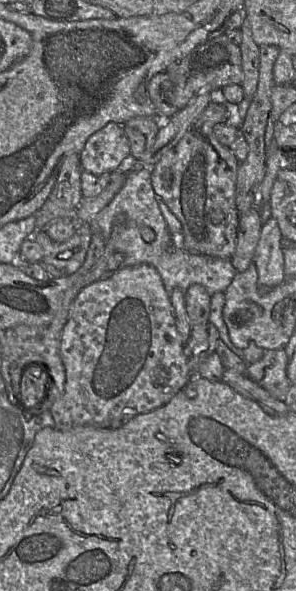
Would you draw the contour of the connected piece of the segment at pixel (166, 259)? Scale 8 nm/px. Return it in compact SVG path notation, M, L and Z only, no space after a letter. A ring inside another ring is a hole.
M134 166L126 172L126 180L113 200L103 208L90 222L92 234L98 232L115 252L124 255L122 266L148 264L159 273L166 290L180 288L183 292L192 284L205 287L211 295L224 291L232 277L238 272L230 257L216 258L194 254L174 245L172 235L167 227L151 183L151 168ZM149 227L155 239L146 242L141 236L141 228Z

